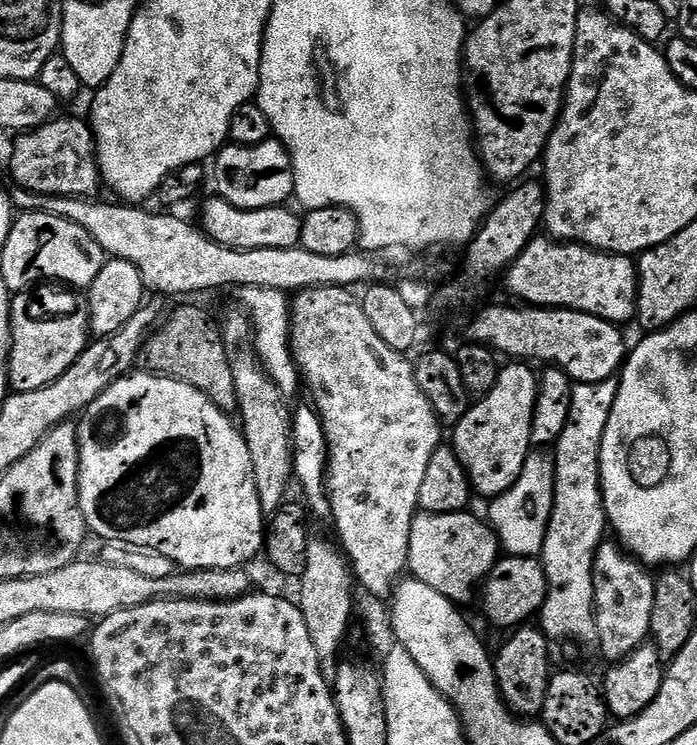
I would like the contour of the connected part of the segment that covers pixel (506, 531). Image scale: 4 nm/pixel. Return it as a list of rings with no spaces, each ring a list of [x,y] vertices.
[[[531,453],[511,490],[495,497],[489,503],[491,504],[490,518],[488,517],[490,526],[507,555],[534,558],[544,548],[546,530],[550,514],[553,512],[555,477],[555,461],[545,453]]]

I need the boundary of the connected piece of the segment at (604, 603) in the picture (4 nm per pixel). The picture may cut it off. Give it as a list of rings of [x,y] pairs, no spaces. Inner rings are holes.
[[[616,542],[601,544],[594,558],[594,602],[596,603],[596,644],[608,662],[624,660],[649,643],[650,614],[654,611],[653,573]]]

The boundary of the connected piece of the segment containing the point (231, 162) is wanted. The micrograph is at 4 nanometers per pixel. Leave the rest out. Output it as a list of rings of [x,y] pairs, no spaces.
[[[269,138],[258,146],[238,146],[229,143],[220,149],[214,157],[216,165],[210,168],[210,176],[216,179],[216,188],[219,199],[230,202],[236,208],[246,210],[258,210],[259,208],[279,208],[293,199],[296,187],[294,186],[294,174],[292,173],[292,159],[288,157],[288,150],[275,138]]]

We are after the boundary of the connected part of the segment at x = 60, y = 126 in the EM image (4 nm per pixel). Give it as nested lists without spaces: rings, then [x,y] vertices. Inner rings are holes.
[[[57,115],[33,132],[15,137],[8,168],[17,189],[36,196],[78,196],[92,198],[102,188],[100,169],[96,167],[94,137],[87,119]]]

